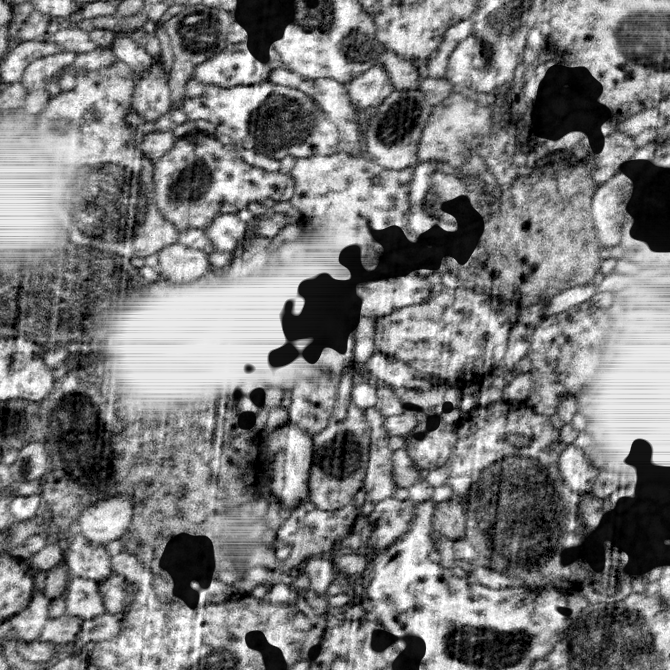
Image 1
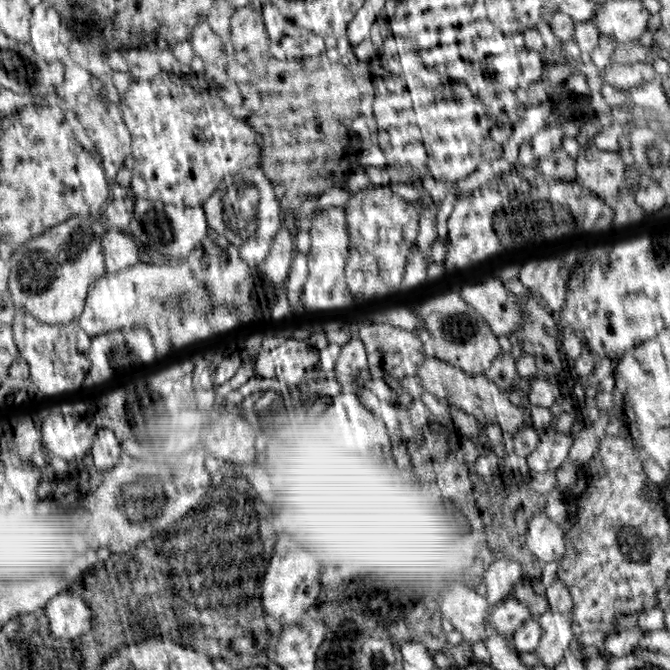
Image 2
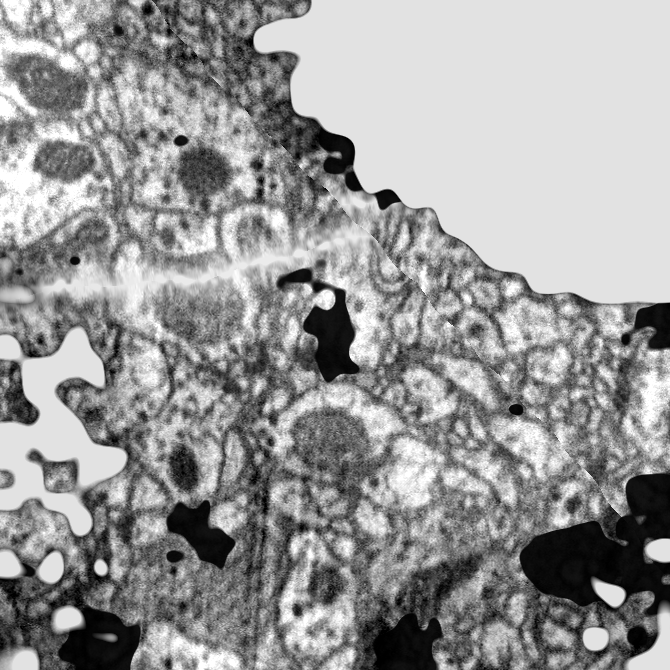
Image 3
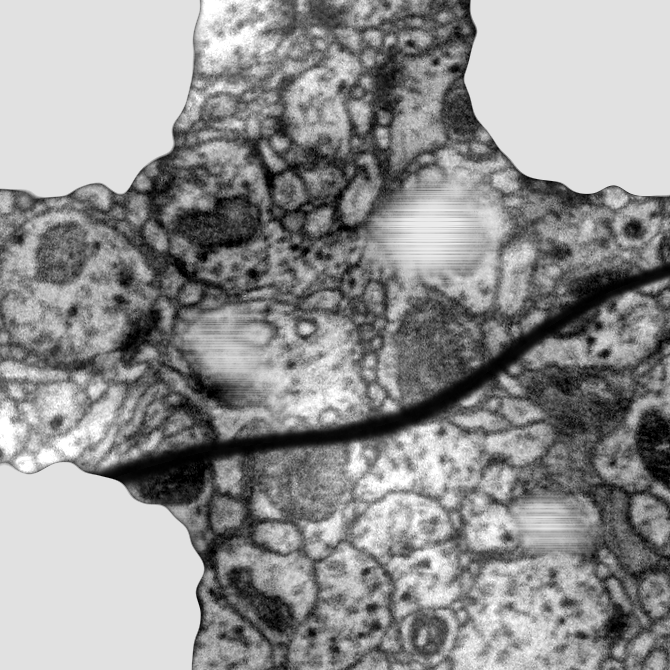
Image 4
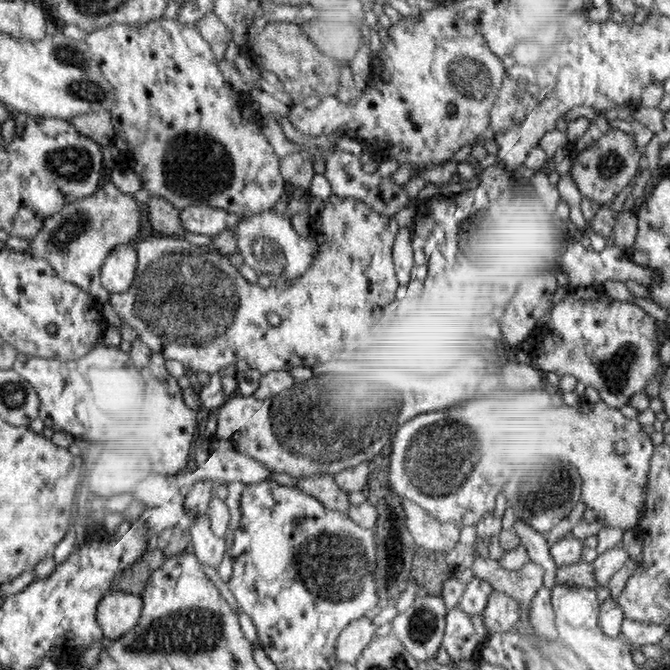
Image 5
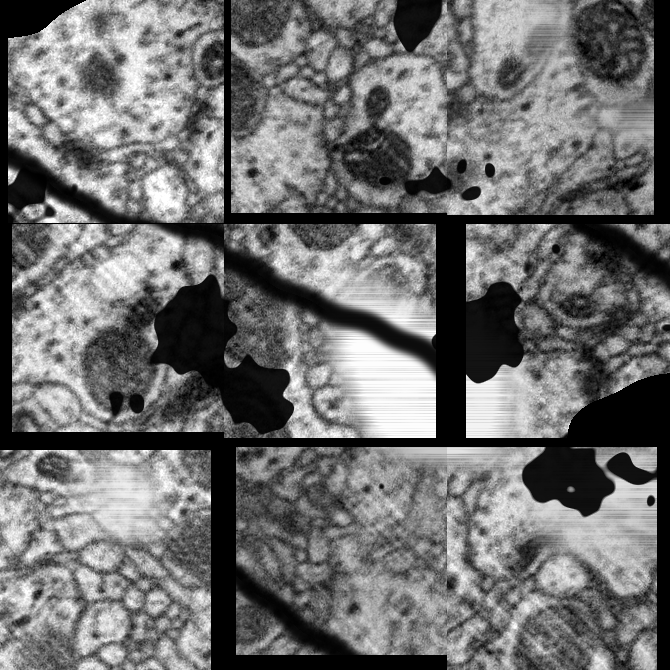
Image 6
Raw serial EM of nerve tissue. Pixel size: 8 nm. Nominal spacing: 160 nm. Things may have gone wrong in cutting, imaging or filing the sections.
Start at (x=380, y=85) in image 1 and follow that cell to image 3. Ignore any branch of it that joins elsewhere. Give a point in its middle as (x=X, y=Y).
(x=130, y=262)

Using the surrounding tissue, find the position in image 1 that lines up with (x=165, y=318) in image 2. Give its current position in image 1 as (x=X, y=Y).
(x=321, y=156)

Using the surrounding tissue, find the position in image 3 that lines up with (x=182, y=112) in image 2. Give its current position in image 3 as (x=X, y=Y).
(x=185, y=119)

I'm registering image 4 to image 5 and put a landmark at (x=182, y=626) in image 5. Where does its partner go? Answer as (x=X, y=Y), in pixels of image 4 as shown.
(x=651, y=436)

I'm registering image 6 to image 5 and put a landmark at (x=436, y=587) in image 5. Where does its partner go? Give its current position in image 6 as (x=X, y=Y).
(x=94, y=475)

